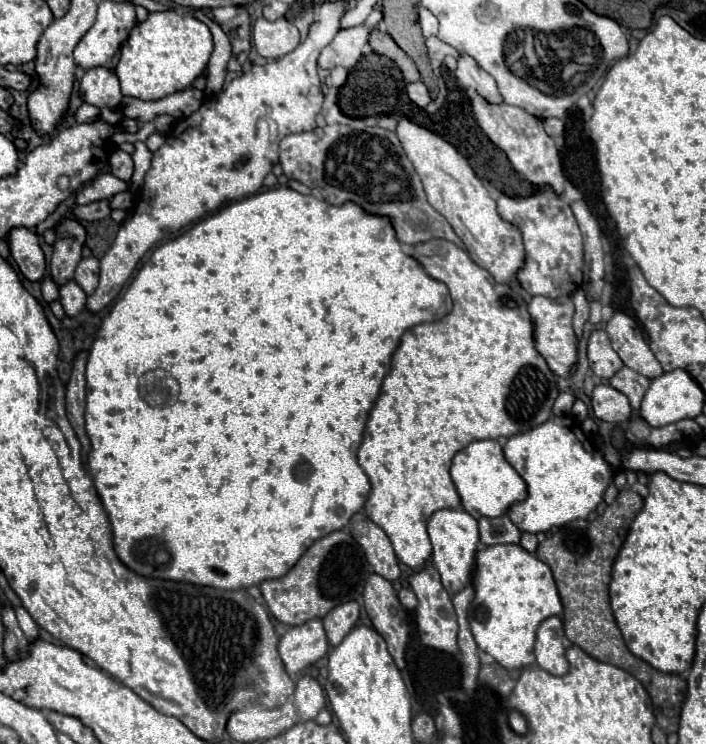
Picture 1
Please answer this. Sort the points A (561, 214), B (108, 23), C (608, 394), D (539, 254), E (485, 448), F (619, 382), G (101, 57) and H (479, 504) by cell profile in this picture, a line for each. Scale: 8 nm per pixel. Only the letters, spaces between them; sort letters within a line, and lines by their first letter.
A D
B G
C
E H
F

